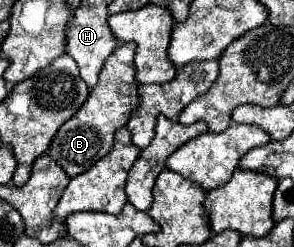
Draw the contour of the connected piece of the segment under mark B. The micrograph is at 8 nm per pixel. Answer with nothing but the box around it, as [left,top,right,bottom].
[46,44,136,178]

